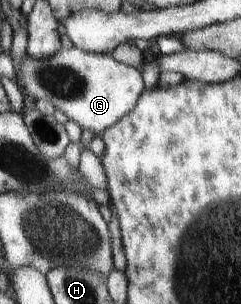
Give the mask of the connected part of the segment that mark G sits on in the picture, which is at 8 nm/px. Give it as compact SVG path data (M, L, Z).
M74 46L62 48L48 59L37 60L28 55L21 63L21 79L31 102L37 99L50 101L68 120L94 135L102 134L123 118L144 89L136 68L121 64L110 54L91 54Z

